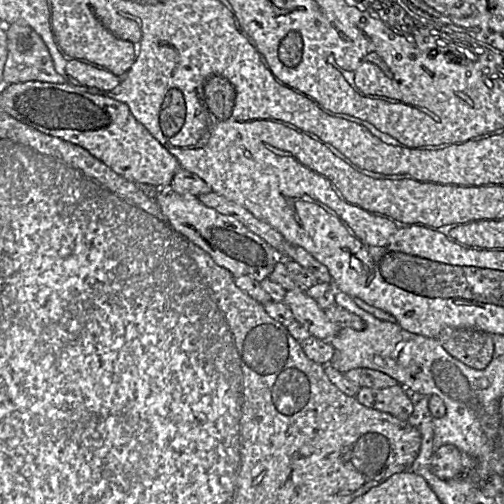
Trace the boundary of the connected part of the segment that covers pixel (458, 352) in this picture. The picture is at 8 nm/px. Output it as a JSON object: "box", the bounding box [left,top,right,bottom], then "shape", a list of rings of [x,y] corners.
{"box":[437,330,494,370],"shape":[[[445,330],[437,340],[452,357],[477,370],[485,369],[494,358],[492,336],[480,330]]]}

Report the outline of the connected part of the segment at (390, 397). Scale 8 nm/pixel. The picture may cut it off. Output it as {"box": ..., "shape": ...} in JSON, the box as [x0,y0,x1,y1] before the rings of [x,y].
{"box":[355,385,414,421],"shape":[[[401,385],[388,388],[361,387],[355,398],[366,407],[386,412],[403,421],[408,421],[414,410],[414,403]]]}

